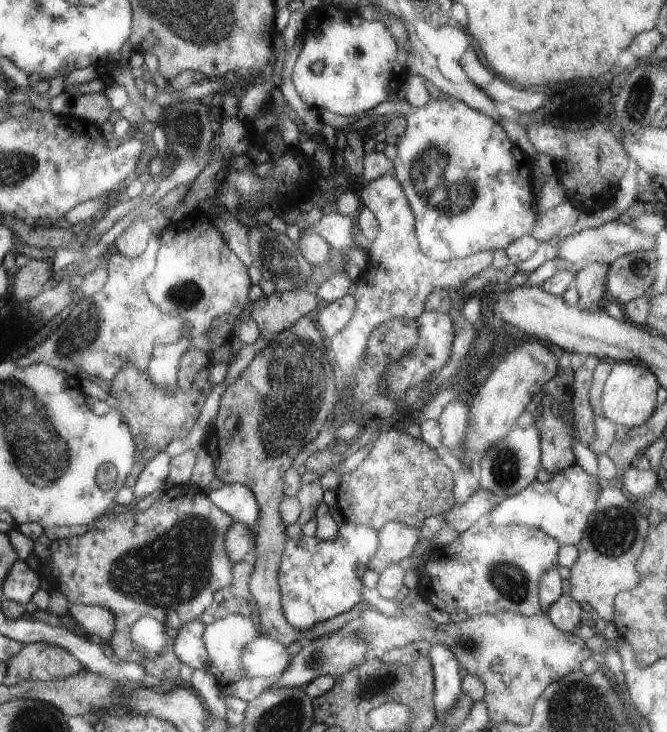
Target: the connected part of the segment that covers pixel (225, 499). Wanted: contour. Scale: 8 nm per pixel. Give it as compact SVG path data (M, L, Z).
M224 483L222 487L210 491L208 495L218 508L233 516L236 522L253 527L257 534L262 510L258 497L246 484Z

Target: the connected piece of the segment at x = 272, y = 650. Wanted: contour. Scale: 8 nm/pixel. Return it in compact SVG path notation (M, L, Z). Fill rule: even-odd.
M262 636L245 648L242 657L244 678L279 676L289 662L290 655L283 644Z

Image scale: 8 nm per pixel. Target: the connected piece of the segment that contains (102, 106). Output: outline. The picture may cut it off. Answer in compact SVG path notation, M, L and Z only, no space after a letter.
M88 93L73 97L69 115L79 119L91 121L93 124L105 124L113 114L111 102L103 93Z

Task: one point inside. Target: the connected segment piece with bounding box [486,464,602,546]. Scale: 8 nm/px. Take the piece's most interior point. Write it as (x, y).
(559, 507)

